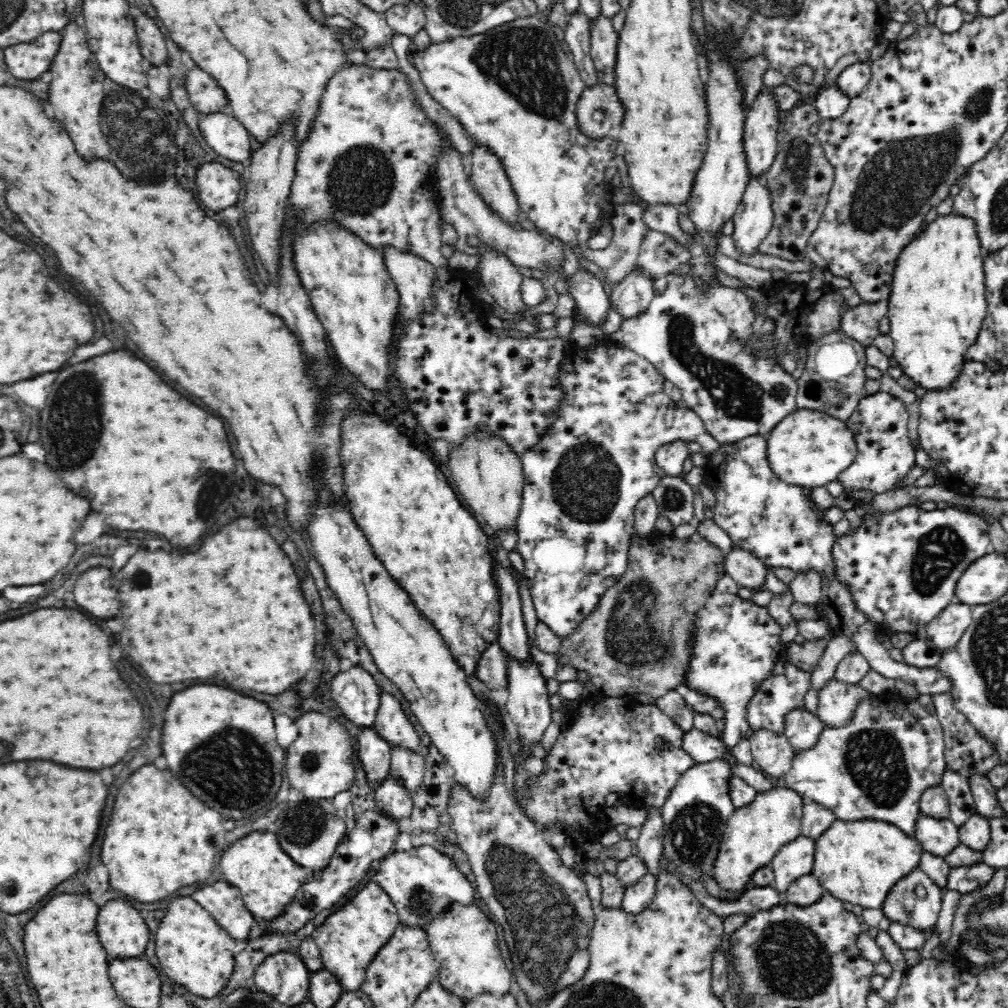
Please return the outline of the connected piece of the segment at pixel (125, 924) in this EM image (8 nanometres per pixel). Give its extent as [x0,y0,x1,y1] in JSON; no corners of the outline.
[96,900,148,958]

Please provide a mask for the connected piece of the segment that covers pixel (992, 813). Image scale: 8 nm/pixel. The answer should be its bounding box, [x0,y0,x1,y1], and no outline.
[967,772,1006,818]

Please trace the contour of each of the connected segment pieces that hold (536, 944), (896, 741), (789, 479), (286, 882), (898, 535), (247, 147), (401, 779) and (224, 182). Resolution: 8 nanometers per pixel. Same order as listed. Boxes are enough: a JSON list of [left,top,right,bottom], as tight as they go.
[[448,764,595,1002],[784,693,947,837],[766,409,857,487],[220,832,314,921],[832,505,993,633],[200,114,255,168],[389,749,425,792],[196,162,240,212]]

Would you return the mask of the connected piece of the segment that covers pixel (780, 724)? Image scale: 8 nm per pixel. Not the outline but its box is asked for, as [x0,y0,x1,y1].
[747,656,811,734]

